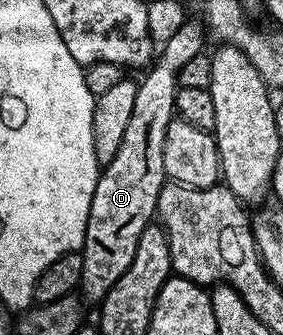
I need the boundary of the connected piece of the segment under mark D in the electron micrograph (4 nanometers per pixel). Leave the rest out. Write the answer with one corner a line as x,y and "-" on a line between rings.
193,22
182,24
174,37
161,47
153,66
145,73
147,76
138,84
136,107
132,110
132,122
128,122
124,142
120,144
116,158
101,169
98,185
92,194
86,237
80,249
80,292
87,301
100,302
108,290
124,278
124,270
128,270
128,266
132,266
132,258
136,258
136,246
144,230
155,219
158,195
168,180
164,170
164,140
168,126
176,119
174,107
182,69
203,55
202,47
206,40
208,36
203,25
201,28

